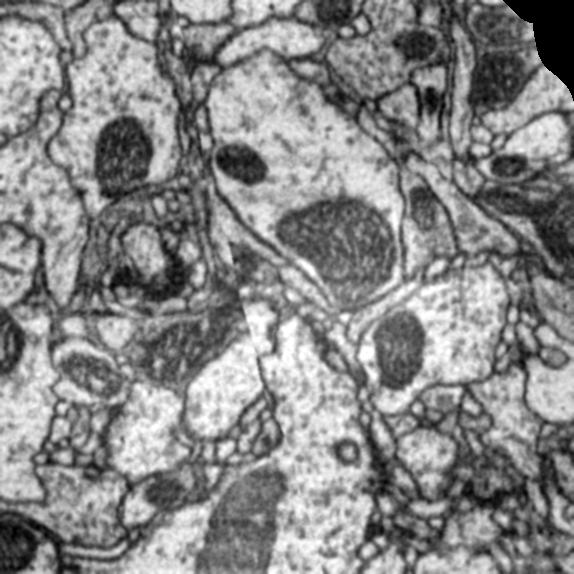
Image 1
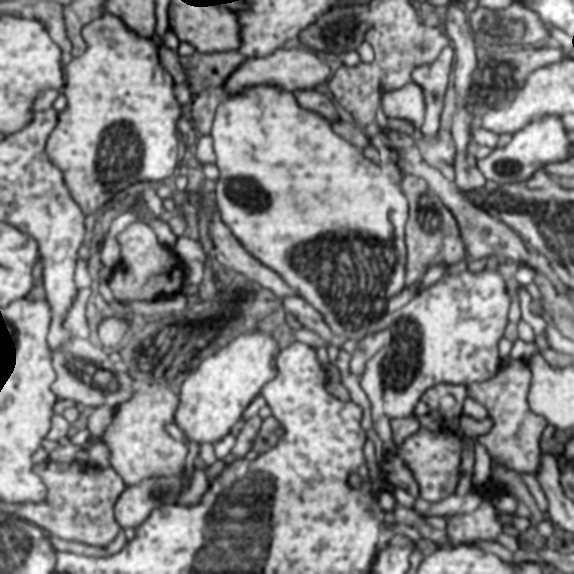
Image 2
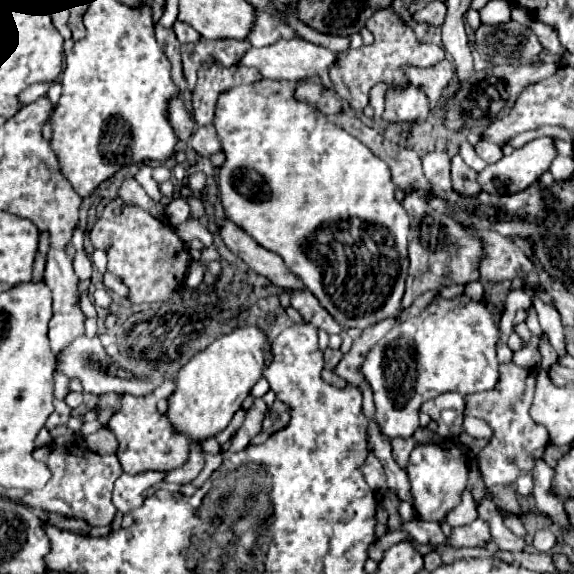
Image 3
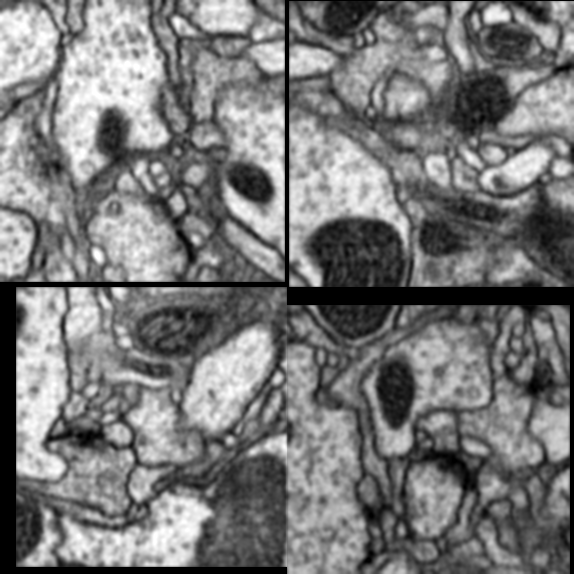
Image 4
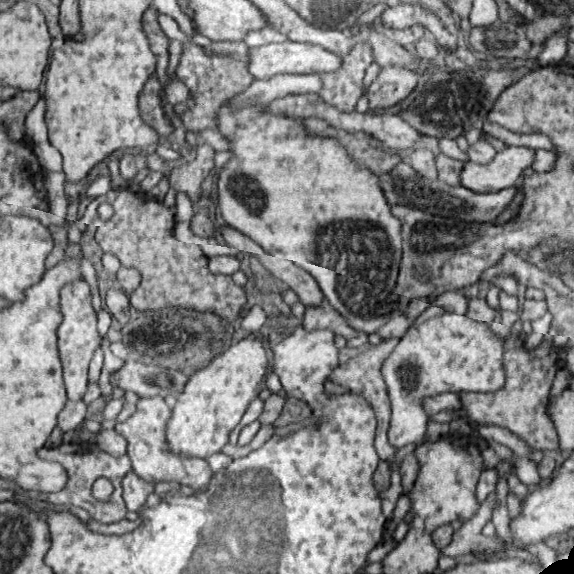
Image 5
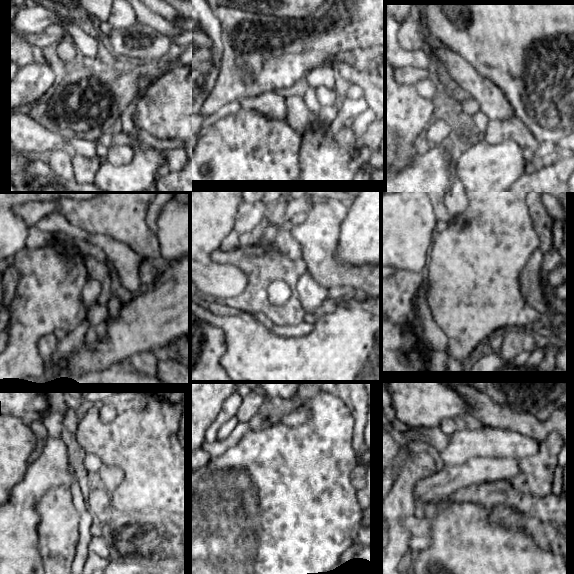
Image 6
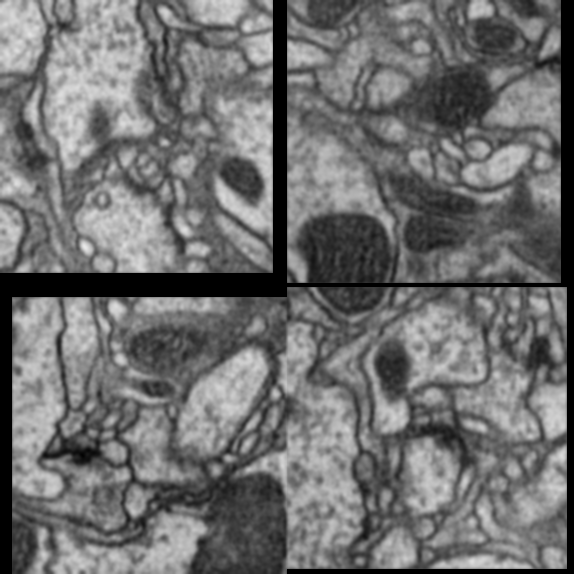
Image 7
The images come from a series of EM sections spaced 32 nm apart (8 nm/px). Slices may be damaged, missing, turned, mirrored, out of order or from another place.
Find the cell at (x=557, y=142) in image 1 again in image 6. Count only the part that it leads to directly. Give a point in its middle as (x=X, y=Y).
(x=137, y=177)

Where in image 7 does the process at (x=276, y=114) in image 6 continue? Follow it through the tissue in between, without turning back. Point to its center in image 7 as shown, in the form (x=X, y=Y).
(x=461, y=294)

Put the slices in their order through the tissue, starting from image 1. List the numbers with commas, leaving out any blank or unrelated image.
1, 2, 3, 4, 7, 5, 6

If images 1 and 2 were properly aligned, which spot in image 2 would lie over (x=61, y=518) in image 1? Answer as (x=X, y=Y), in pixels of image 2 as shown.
(x=59, y=517)

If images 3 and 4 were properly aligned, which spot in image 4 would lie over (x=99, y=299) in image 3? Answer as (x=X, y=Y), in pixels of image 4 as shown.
(x=114, y=291)

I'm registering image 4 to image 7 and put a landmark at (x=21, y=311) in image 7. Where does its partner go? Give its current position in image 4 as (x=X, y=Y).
(x=24, y=293)

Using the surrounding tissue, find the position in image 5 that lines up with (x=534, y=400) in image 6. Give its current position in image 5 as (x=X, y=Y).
(x=341, y=15)

